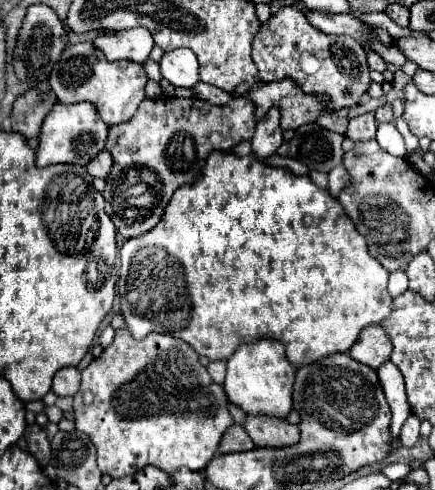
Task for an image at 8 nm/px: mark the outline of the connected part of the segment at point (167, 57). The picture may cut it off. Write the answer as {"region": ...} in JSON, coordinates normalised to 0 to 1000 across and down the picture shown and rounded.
{"region":[[[398,100],[379,108],[366,124],[366,137],[370,153],[402,178],[439,182],[457,165],[457,133],[439,100]]]}

